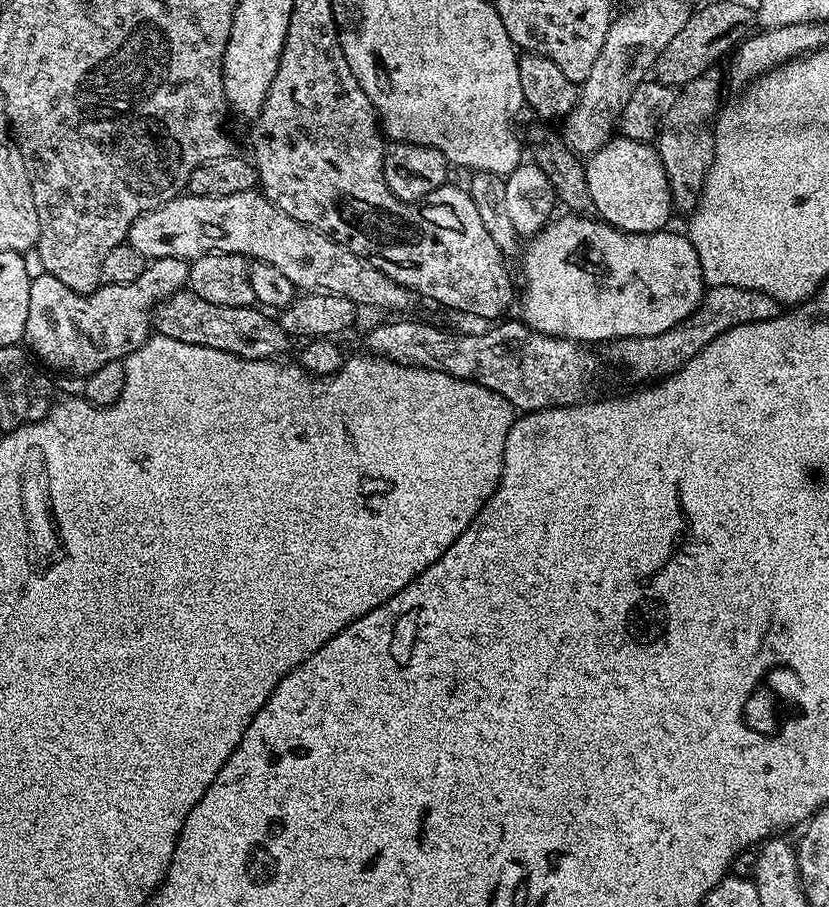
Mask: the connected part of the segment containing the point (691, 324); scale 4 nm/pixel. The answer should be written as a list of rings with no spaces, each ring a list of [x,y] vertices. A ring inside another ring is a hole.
[[[714,286],[705,291],[700,299],[700,306],[678,326],[666,330],[662,334],[654,334],[646,338],[626,338],[613,340],[608,356],[620,368],[625,368],[630,375],[640,382],[655,382],[672,376],[694,354],[698,354],[718,334],[726,334],[726,330],[734,330],[734,326],[742,326],[750,322],[766,322],[780,315],[782,306],[770,294],[762,294],[758,290],[746,290],[742,286]]]

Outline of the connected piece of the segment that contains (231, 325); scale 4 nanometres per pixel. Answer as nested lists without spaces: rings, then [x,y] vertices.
[[[181,290],[156,305],[154,328],[159,335],[178,338],[178,342],[190,342],[190,346],[226,350],[226,354],[234,354],[244,360],[276,360],[283,357],[280,355],[287,350],[290,337],[279,319],[272,317],[271,320],[267,315],[271,316],[256,306],[214,306],[214,302],[206,302],[206,298],[198,298],[198,294],[190,290]]]

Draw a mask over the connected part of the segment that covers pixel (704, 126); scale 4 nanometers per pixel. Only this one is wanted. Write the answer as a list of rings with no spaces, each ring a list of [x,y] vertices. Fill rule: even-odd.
[[[713,66],[694,78],[694,82],[679,89],[674,106],[670,106],[666,118],[662,118],[660,133],[654,141],[656,153],[662,158],[662,166],[666,170],[666,178],[672,191],[672,207],[677,213],[690,214],[696,208],[704,189],[706,174],[714,162],[714,121],[722,107],[720,80],[722,84],[721,69]]]

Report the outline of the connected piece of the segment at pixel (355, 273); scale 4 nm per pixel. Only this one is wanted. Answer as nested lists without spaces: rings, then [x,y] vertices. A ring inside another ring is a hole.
[[[259,191],[225,196],[193,196],[181,194],[149,212],[143,212],[130,226],[126,243],[134,246],[145,261],[178,258],[194,261],[211,252],[231,252],[252,262],[269,264],[286,274],[293,288],[310,292],[329,292],[357,306],[389,308],[392,314],[404,314],[418,303],[406,286],[386,278],[382,270],[370,266],[358,254],[346,250],[326,232],[290,218]]]

